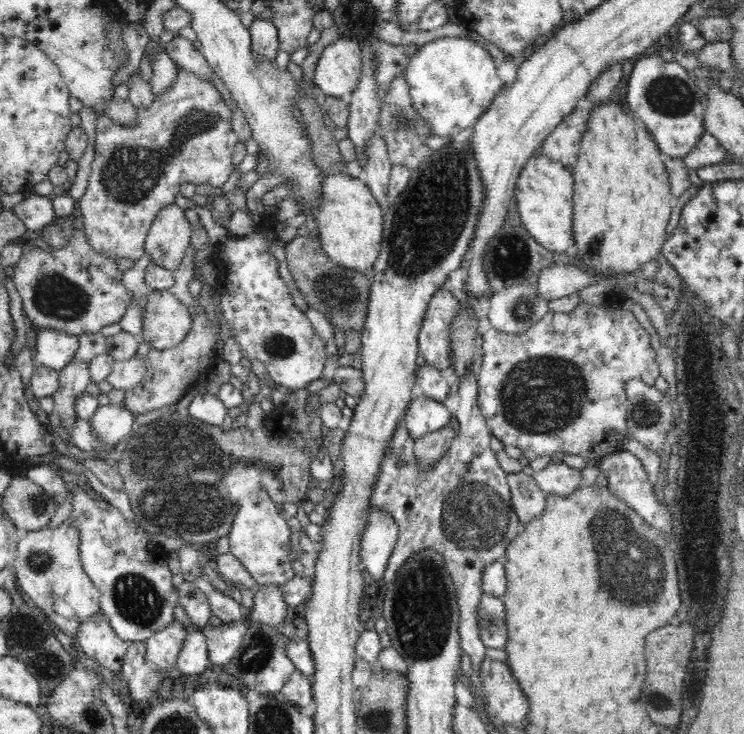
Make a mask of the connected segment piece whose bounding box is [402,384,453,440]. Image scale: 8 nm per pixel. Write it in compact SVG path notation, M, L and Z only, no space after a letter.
M417 384L413 386L411 401L402 422L414 440L448 425L452 420L450 410L444 403L428 398Z

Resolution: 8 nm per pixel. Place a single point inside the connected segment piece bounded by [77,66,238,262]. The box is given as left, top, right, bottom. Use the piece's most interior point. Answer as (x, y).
(186, 135)

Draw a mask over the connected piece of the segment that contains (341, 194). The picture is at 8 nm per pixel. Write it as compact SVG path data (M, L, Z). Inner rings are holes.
M346 171L324 176L322 206L314 212L318 221L318 241L323 252L344 268L372 274L382 251L384 212L362 177L351 177Z

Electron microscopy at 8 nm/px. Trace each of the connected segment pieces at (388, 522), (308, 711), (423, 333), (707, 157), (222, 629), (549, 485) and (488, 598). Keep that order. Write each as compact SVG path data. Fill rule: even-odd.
M372 508L368 514L366 530L361 541L361 563L372 578L382 583L390 554L398 541L399 529L396 521L381 508Z
M296 669L284 684L281 690L284 700L296 706L300 712L308 716L314 714L314 691L312 691L312 680Z
M442 288L436 290L428 302L417 341L425 362L438 370L452 367L448 332L458 306L458 299L452 292Z
M705 131L692 152L688 152L683 159L689 169L696 170L710 164L728 163L728 153L714 135Z
M232 621L222 623L217 627L203 630L208 645L208 658L213 667L228 664L234 658L243 643L248 623L243 621Z
M551 462L533 474L534 481L546 494L570 496L583 485L582 470L571 468L563 462Z
M488 594L481 597L477 610L478 626L483 643L488 648L503 649L508 642L504 602Z

